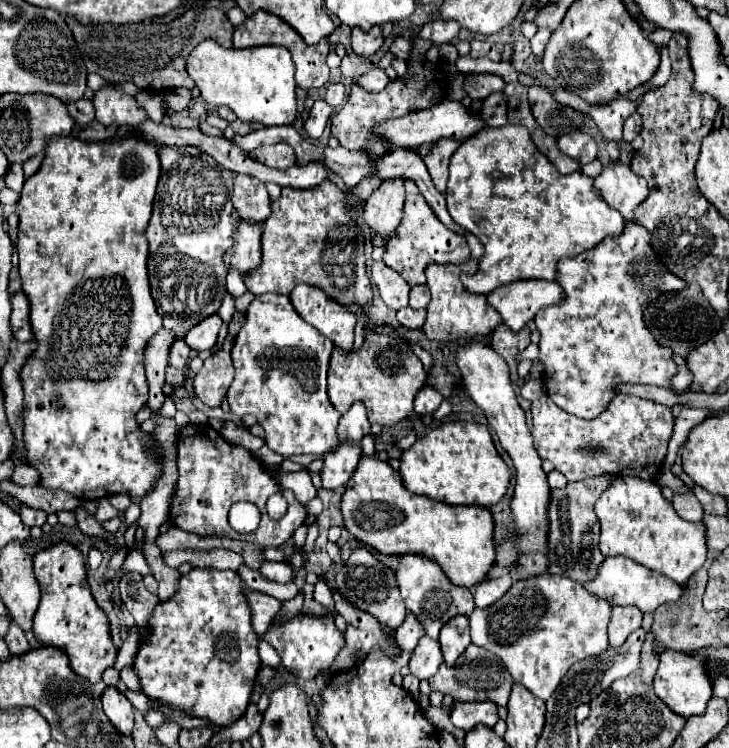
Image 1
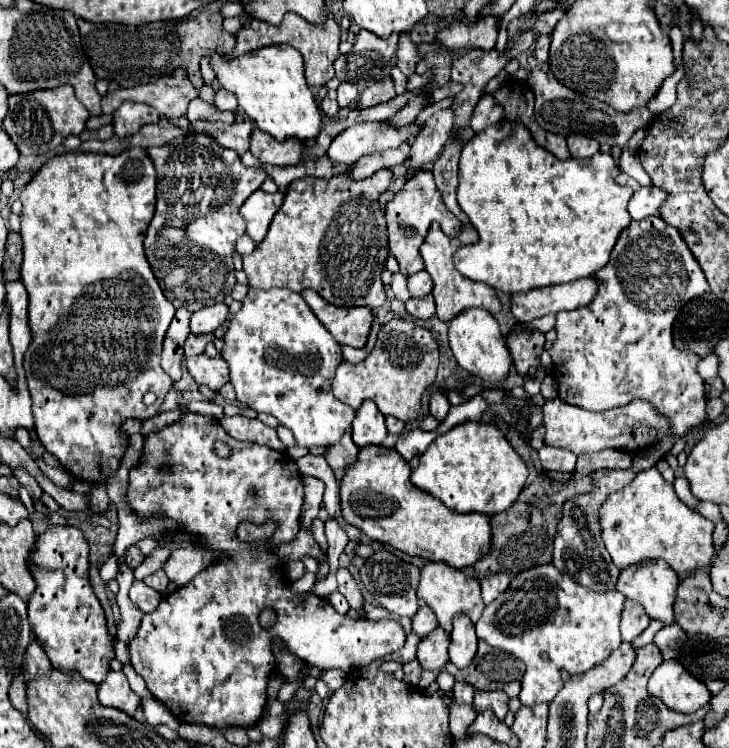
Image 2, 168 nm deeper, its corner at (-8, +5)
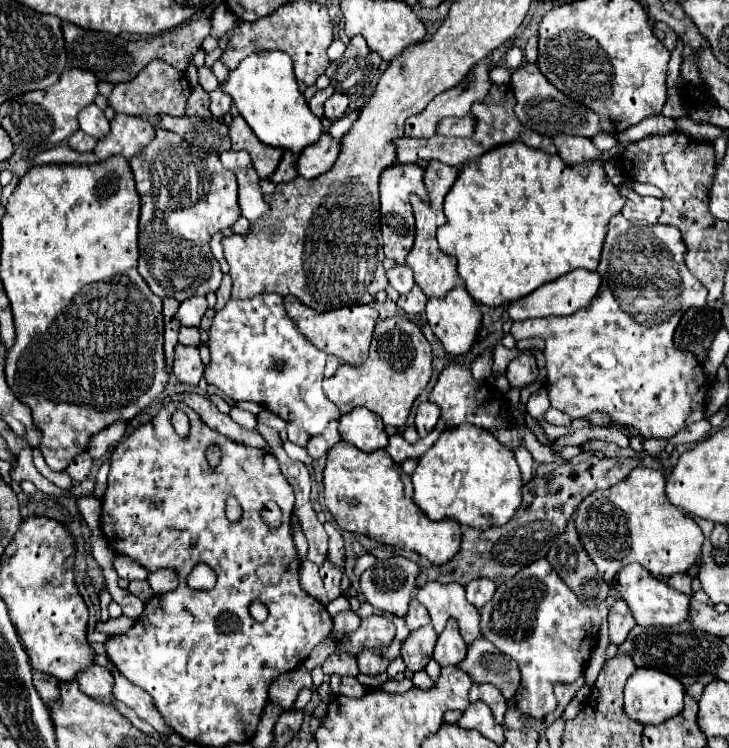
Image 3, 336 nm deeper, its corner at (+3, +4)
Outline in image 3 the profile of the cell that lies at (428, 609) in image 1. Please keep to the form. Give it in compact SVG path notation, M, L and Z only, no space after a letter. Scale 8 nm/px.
M428 582L424 588L418 588L416 598L430 612L432 626L438 634L444 630L448 616L452 616L456 618L460 626L460 634L466 644L470 644L480 636L480 630L478 630L480 614L472 604L468 604L464 596L464 586Z

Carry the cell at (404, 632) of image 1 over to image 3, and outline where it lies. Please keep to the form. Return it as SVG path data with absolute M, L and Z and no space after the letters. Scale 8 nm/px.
M414 598L412 600L412 604L410 604L410 610L408 610L408 614L404 616L404 620L406 620L406 626L408 626L408 630L418 630L418 628L422 628L422 626L426 626L426 624L430 624L430 616L428 616L428 610Z

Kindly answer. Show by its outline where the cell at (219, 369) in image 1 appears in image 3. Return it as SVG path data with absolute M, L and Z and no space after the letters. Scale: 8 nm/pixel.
M176 344L172 372L180 382L190 384L190 386L198 386L198 382L204 378L204 364L200 360L198 348Z

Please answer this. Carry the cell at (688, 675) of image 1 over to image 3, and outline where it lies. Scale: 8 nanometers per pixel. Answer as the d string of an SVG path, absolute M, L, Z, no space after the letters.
M638 668L624 686L624 710L632 720L644 724L660 724L684 710L684 694L686 690L676 678L654 668Z

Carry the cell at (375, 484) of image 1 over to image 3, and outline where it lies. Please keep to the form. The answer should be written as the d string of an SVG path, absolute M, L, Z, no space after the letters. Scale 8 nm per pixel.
M340 442L326 460L324 504L342 530L364 534L400 550L412 550L432 564L444 564L460 548L460 524L456 520L430 520L420 512L412 500L412 484L406 476L386 450L362 452L348 442Z

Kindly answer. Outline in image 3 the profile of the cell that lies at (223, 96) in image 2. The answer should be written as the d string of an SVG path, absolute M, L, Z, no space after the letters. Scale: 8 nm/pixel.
M200 68L198 70L198 78L200 78L200 86L204 88L204 92L212 92L212 90L218 88L218 80L212 74L210 68Z

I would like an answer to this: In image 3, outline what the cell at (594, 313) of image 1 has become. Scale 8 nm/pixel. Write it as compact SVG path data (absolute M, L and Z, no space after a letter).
M622 214L614 216L608 224L608 236L604 240L604 250L602 250L602 258L598 264L598 274L602 276L602 286L598 290L598 294L594 296L594 300L590 302L588 308L578 310L570 316L556 316L556 318L540 318L540 320L524 320L514 322L510 334L518 340L518 338L532 338L538 336L546 342L546 370L548 370L548 382L546 382L546 390L552 402L552 408L558 408L566 414L570 414L572 418L584 418L594 410L606 412L612 416L614 422L620 422L622 426L634 426L642 432L644 438L670 438L676 436L680 430L684 430L688 424L698 422L704 418L704 410L706 410L706 392L708 392L708 380L702 372L702 366L698 364L698 360L694 358L692 352L686 350L678 350L672 342L674 338L674 330L680 322L680 316L684 314L684 310L688 310L690 306L704 306L706 304L706 288L690 274L690 270L686 268L684 262L686 256L686 244L680 236L680 232L674 226L662 226L662 224L644 224L642 220L626 220Z

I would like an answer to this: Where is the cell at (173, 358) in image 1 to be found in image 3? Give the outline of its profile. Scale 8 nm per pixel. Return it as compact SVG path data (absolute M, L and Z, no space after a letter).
M180 328L180 338L178 338L180 344L184 346L200 346L200 332L198 328Z

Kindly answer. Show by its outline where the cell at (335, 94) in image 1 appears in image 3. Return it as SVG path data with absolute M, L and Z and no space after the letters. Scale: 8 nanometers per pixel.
M334 92L324 104L324 116L326 118L340 118L348 110L348 104L350 104L350 98L346 94Z

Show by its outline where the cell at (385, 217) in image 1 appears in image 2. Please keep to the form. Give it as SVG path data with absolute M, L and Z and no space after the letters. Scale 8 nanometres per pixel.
M451 107L431 115L421 129L421 135L411 145L411 169L419 171L423 163L429 163L441 147L449 141L453 131L453 111Z

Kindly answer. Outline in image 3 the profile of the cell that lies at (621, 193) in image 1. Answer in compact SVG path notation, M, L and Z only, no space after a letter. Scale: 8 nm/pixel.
M618 188L622 196L626 196L626 204L622 208L622 214L628 220L644 220L648 224L656 224L658 216L662 214L662 200L652 196L640 196L632 188Z

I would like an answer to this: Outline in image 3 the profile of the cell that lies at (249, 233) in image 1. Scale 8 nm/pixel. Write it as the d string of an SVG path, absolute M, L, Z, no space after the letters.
M248 170L236 172L236 178L238 178L240 214L252 224L254 220L258 220L262 214L268 212L268 204L260 188L260 178L256 176L256 172L248 172Z

